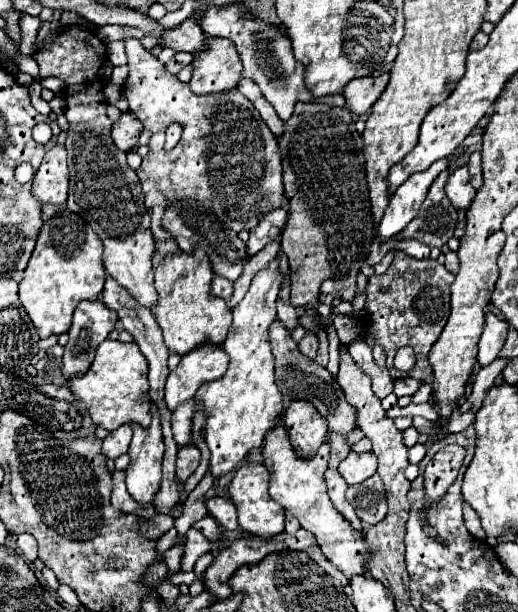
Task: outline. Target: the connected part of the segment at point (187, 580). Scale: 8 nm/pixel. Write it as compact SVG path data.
M192 570L192 572L178 572L178 574L174 574L172 582L174 582L174 584L178 584L178 586L180 586L180 584L188 584L188 586L190 586L190 584L192 584L194 580L198 580L198 578L200 578L200 580L204 580L204 574L202 574L202 576L198 576L194 570Z

